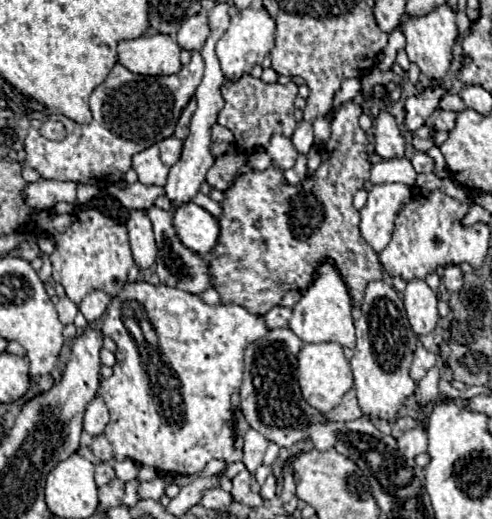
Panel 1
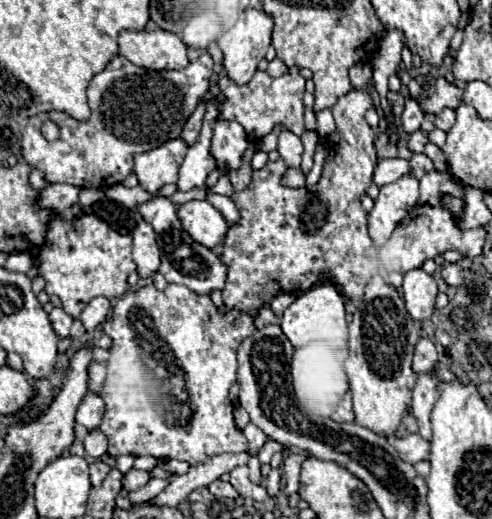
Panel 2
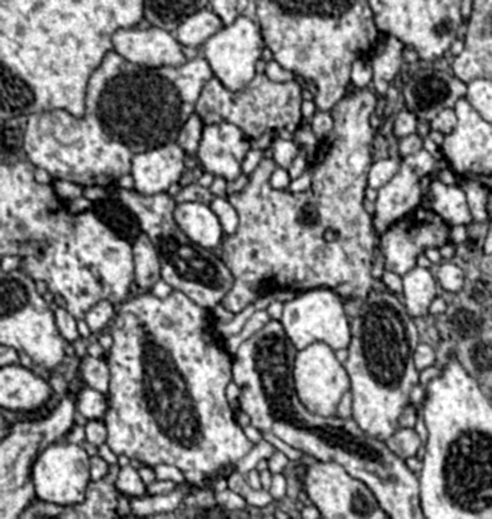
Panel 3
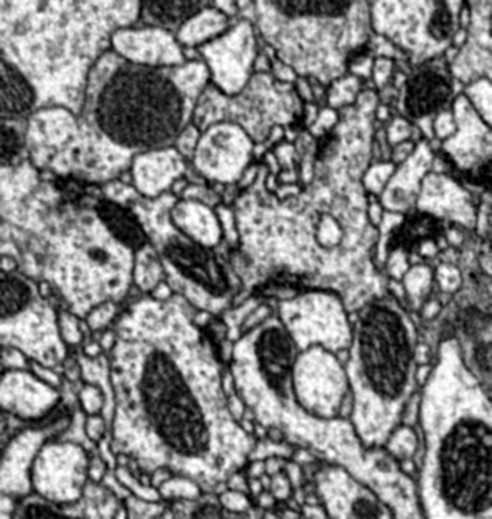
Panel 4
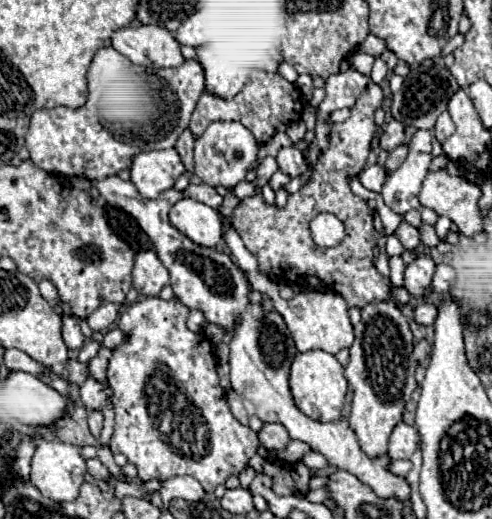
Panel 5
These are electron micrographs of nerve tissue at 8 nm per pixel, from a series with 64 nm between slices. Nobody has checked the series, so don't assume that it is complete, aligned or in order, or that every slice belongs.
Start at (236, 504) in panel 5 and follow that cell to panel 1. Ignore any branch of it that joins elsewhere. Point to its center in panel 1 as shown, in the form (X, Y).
(212, 499)

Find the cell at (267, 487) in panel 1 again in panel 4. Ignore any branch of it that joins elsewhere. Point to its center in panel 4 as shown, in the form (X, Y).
(281, 488)

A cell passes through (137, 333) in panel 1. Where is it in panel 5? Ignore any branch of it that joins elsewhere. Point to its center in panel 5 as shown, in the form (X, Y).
(172, 419)

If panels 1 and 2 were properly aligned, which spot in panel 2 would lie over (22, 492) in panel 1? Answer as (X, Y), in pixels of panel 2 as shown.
(14, 498)

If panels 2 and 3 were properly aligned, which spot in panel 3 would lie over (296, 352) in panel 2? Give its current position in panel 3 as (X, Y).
(297, 352)

